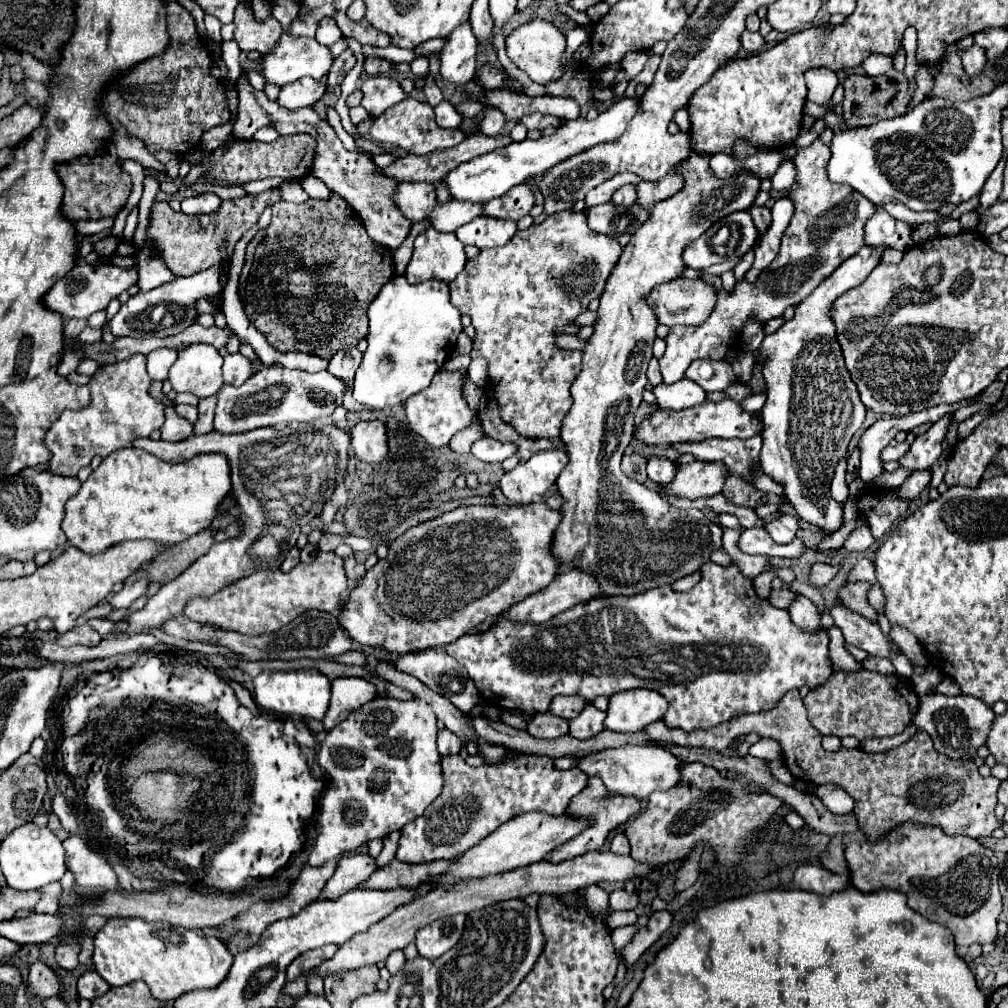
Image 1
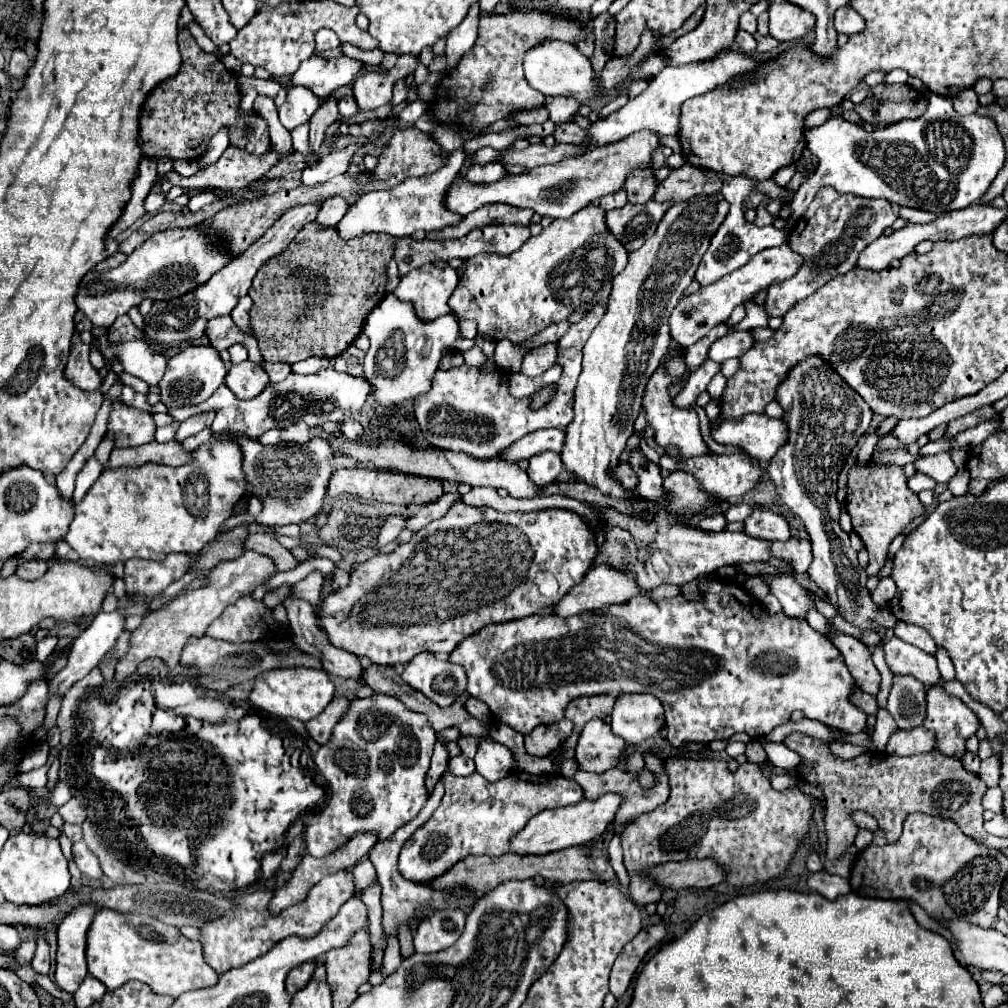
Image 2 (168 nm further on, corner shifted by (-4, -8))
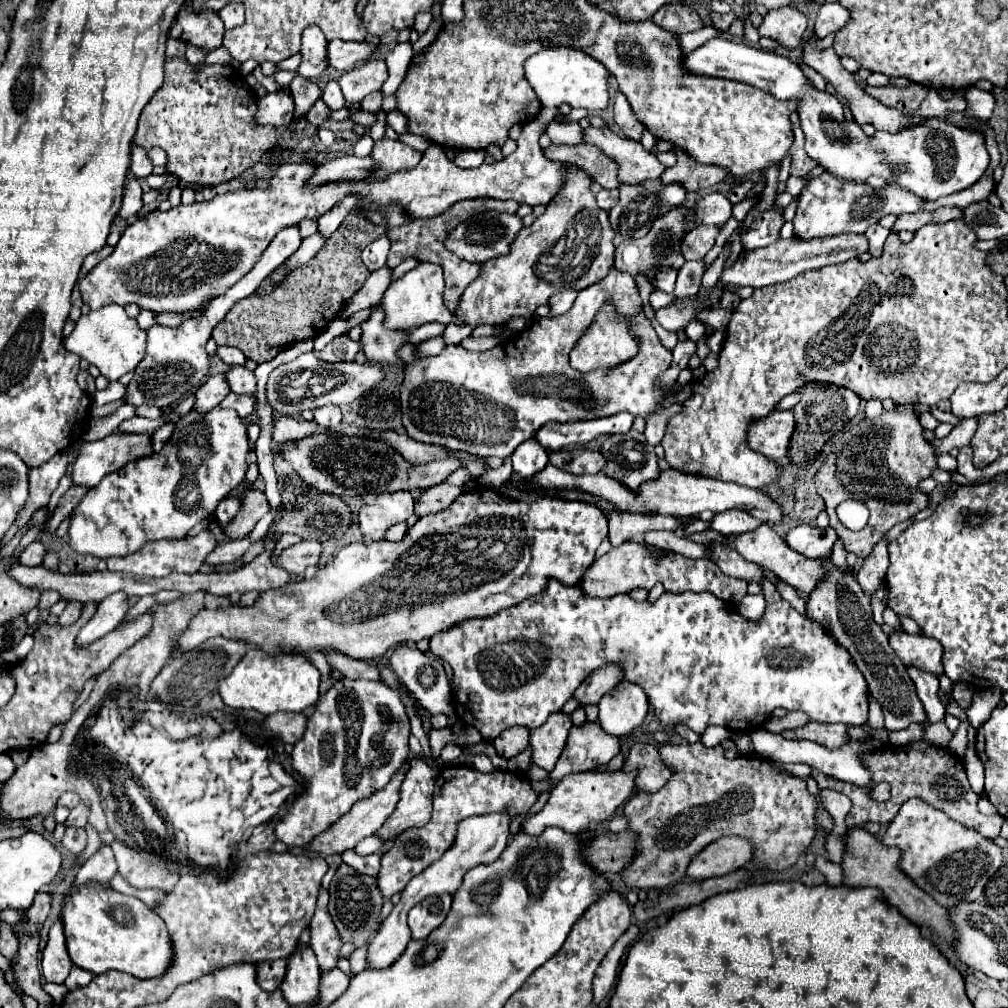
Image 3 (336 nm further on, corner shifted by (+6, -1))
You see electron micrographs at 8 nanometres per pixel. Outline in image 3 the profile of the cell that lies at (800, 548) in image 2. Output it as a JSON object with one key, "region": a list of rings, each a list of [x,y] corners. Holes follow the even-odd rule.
{"region":[[[797,525],[791,529],[787,535],[787,545],[805,555],[805,557],[815,557],[815,559],[825,559],[831,555],[833,545],[835,545],[835,531],[831,527],[819,529],[813,525]]]}

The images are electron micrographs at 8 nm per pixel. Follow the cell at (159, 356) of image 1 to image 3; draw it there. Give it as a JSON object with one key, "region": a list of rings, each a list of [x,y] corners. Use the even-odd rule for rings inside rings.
{"region":[[[107,305],[105,309],[81,315],[73,333],[63,339],[63,347],[95,365],[105,379],[117,381],[121,375],[133,371],[145,357],[145,339],[145,331],[137,327],[135,319],[127,317],[121,305]]]}

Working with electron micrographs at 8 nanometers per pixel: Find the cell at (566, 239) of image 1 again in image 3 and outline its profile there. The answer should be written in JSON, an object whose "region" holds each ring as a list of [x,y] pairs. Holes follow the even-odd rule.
{"region":[[[567,165],[565,173],[565,189],[553,197],[553,201],[547,205],[545,213],[537,217],[537,221],[531,227],[523,227],[517,239],[511,245],[511,253],[503,257],[495,257],[493,261],[487,261],[481,265],[481,275],[465,289],[457,317],[467,321],[469,325],[505,325],[511,317],[531,317],[539,305],[547,305],[549,297],[561,289],[575,289],[581,291],[597,281],[601,281],[609,269],[613,267],[613,229],[607,221],[607,211],[599,209],[595,203],[595,195],[591,193],[593,179],[577,165]]]}

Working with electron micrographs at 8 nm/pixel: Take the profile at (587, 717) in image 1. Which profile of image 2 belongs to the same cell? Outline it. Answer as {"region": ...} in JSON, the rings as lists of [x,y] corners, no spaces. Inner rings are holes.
{"region":[[[595,718],[587,722],[579,734],[579,742],[575,748],[577,750],[575,760],[579,762],[581,770],[605,772],[617,766],[619,758],[625,752],[625,746],[627,744],[611,732],[605,720]]]}

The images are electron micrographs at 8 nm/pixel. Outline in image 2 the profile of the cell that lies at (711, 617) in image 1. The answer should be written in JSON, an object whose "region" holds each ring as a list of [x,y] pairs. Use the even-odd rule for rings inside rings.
{"region":[[[703,576],[699,580],[699,584],[703,584],[703,590],[705,590],[705,594],[699,600],[687,600],[687,596],[679,594],[675,598],[655,602],[655,600],[651,600],[651,596],[639,594],[639,596],[631,598],[627,604],[615,604],[615,606],[607,606],[599,612],[585,612],[585,614],[577,614],[577,616],[571,616],[571,618],[559,618],[559,616],[553,616],[553,614],[549,614],[549,616],[547,614],[533,614],[533,616],[527,616],[523,620],[515,620],[515,622],[507,622],[507,624],[489,624],[487,628],[481,628],[475,636],[469,636],[467,640],[463,640],[455,648],[455,652],[451,652],[449,660],[455,662],[455,664],[461,664],[467,670],[467,678],[469,678],[467,692],[473,698],[483,700],[491,708],[497,722],[509,724],[511,728],[515,728],[521,734],[531,732],[539,724],[559,722],[563,718],[567,702],[571,702],[573,698],[597,696],[597,694],[613,694],[613,696],[619,696],[619,694],[653,694],[655,698],[659,698],[663,708],[665,708],[667,740],[673,746],[681,746],[685,742],[729,740],[733,734],[739,734],[739,732],[767,736],[773,728],[787,724],[795,710],[801,710],[801,712],[805,712],[807,718],[821,720],[823,724],[833,726],[833,728],[841,728],[849,734],[861,732],[865,728],[867,716],[849,702],[849,692],[855,686],[855,680],[851,678],[851,674],[849,674],[849,670],[843,662],[843,654],[835,648],[835,644],[827,636],[815,632],[807,624],[807,620],[803,620],[803,618],[789,618],[783,612],[767,614],[763,610],[761,602],[755,596],[751,596],[751,592],[747,592],[741,584],[737,584],[733,580],[719,580],[719,578]],[[727,634],[737,634],[735,646],[727,644],[727,638],[725,638]]]}

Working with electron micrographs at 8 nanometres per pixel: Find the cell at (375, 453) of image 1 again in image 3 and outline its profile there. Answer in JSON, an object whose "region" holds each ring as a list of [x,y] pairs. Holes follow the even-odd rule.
{"region":[[[325,405],[313,411],[313,419],[317,425],[325,429],[335,429],[341,421],[341,409],[337,405]]]}

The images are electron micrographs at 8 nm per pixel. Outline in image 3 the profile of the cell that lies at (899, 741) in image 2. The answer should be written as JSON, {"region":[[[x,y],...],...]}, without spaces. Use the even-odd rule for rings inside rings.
{"region":[[[943,721],[941,723],[925,723],[925,735],[923,735],[925,741],[939,745],[939,747],[947,747],[951,737],[953,737],[953,733],[947,729],[947,725]]]}

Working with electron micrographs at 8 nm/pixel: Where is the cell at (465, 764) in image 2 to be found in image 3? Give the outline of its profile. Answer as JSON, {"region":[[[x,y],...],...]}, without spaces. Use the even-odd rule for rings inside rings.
{"region":[[[447,743],[447,745],[441,749],[441,761],[443,761],[443,763],[455,761],[459,755],[461,755],[461,747],[457,747],[455,743]]]}

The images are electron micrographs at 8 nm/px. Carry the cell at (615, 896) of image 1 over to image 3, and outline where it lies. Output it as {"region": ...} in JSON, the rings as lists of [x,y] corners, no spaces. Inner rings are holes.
{"region":[[[703,743],[693,745],[667,745],[661,747],[661,757],[671,765],[673,777],[665,783],[663,789],[649,793],[637,791],[625,805],[625,815],[629,819],[629,829],[639,835],[637,853],[633,863],[623,871],[623,881],[631,889],[663,889],[673,883],[679,883],[687,875],[691,857],[695,857],[709,843],[717,841],[723,835],[741,835],[755,843],[755,859],[771,871],[781,871],[791,867],[801,853],[807,851],[815,837],[815,813],[817,799],[807,791],[803,779],[791,777],[783,769],[775,767],[769,759],[753,753],[751,757],[727,759],[723,747],[705,747]]]}

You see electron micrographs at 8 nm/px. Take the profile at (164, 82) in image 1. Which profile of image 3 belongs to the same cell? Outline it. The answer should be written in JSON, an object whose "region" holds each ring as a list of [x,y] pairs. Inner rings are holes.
{"region":[[[169,39],[165,51],[165,85],[151,97],[145,105],[139,127],[135,135],[135,143],[151,149],[161,147],[167,153],[167,171],[175,175],[179,181],[189,185],[215,187],[219,183],[231,181],[239,177],[243,171],[251,169],[261,157],[277,143],[273,127],[259,127],[255,123],[257,99],[249,89],[245,77],[233,65],[209,65],[203,71],[193,71],[189,61],[185,59],[187,43],[183,39]]]}

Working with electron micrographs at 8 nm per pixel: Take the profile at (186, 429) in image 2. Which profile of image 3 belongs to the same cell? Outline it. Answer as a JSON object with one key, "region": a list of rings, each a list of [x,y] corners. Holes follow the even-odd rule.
{"region":[[[217,373],[217,375],[211,375],[199,389],[197,389],[197,401],[195,401],[195,407],[199,411],[205,411],[205,409],[213,409],[217,407],[227,395],[229,395],[229,385],[225,381],[225,375],[223,373]]]}

